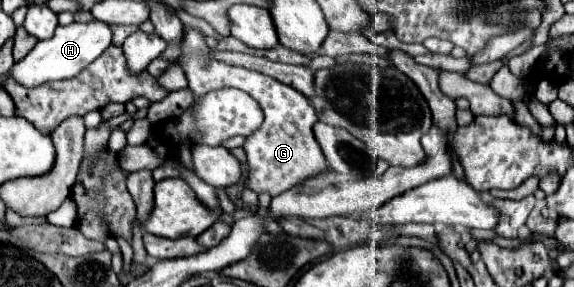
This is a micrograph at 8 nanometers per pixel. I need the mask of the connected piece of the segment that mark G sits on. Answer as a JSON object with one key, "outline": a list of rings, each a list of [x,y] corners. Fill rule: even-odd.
{"outline":[[[185,26],[181,42],[177,42],[181,48],[181,56],[177,60],[189,80],[189,88],[193,90],[195,98],[203,96],[205,92],[231,86],[245,90],[249,96],[253,96],[265,112],[263,126],[247,136],[247,142],[243,146],[249,164],[247,186],[255,192],[269,192],[273,196],[299,184],[299,180],[309,178],[309,174],[319,174],[319,170],[325,170],[325,156],[321,148],[317,148],[317,140],[313,136],[313,124],[317,120],[317,114],[311,102],[295,88],[285,86],[271,76],[243,66],[229,66],[217,58],[211,58],[211,50],[205,38],[207,36],[201,30]]]}

